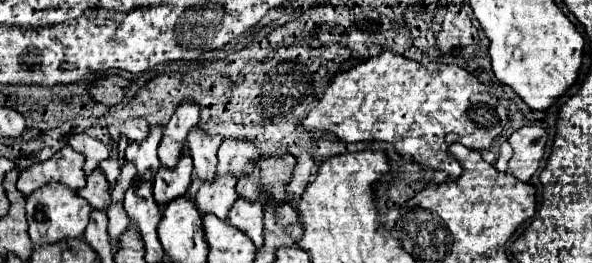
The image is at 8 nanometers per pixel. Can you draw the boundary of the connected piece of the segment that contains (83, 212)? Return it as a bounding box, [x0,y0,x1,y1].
[26,185,92,247]

